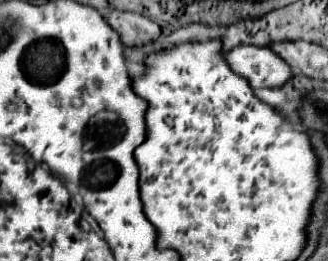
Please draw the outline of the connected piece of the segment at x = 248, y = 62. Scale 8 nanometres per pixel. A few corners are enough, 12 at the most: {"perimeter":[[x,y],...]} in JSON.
{"perimeter":[[235,47],[227,63],[253,89],[279,89],[293,67],[269,47]]}

